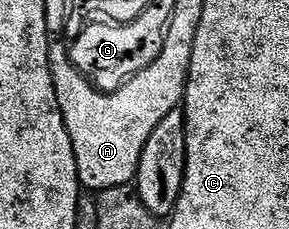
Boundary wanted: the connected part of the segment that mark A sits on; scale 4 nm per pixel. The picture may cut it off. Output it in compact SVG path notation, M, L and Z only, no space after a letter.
M67 68L63 74L56 78L58 87L58 107L66 125L68 136L72 140L72 148L76 156L78 181L93 192L111 190L117 186L129 187L138 177L140 156L144 152L144 144L148 144L148 136L168 116L168 112L179 109L183 105L186 92L186 79L183 71L166 70L162 78L157 74L157 69L149 68L140 71L135 78L129 79L125 85L113 92L95 90L77 70Z

